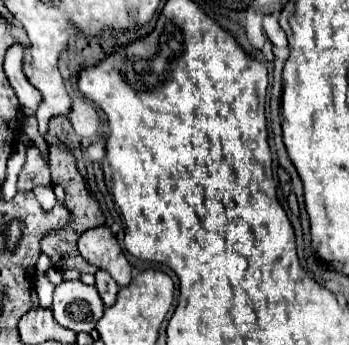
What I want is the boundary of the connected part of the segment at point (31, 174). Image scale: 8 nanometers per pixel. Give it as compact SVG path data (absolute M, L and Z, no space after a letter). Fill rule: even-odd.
M31 146L27 150L27 160L17 180L17 192L29 192L37 186L51 186L51 176L37 146Z

